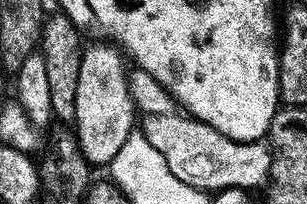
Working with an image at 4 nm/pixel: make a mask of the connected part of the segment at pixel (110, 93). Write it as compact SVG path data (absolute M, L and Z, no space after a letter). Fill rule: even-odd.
M103 44L107 45L84 48L81 75L77 78L77 115L73 122L79 150L95 167L110 166L117 151L121 151L121 143L129 139L137 125L137 110L131 97L129 68L126 65L128 62L114 44Z

